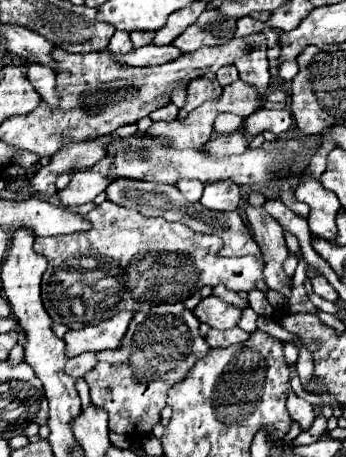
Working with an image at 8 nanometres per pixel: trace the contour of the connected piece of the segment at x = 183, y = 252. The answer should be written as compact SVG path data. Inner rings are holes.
M103 201L83 219L91 223L91 229L61 237L35 239L35 251L43 253L49 261L49 267L53 269L57 269L59 263L67 261L69 257L97 257L107 259L119 267L119 291L95 291L87 287L81 297L83 307L71 305L71 311L67 315L61 315L61 321L69 329L95 325L123 309L145 311L153 305L185 301L203 285L215 287L217 283L223 283L235 293L249 293L257 289L259 281L265 281L263 263L257 257L221 257L221 237L195 233L193 229L187 229L187 225L161 221L161 217L143 217L141 213L123 209L111 201Z

